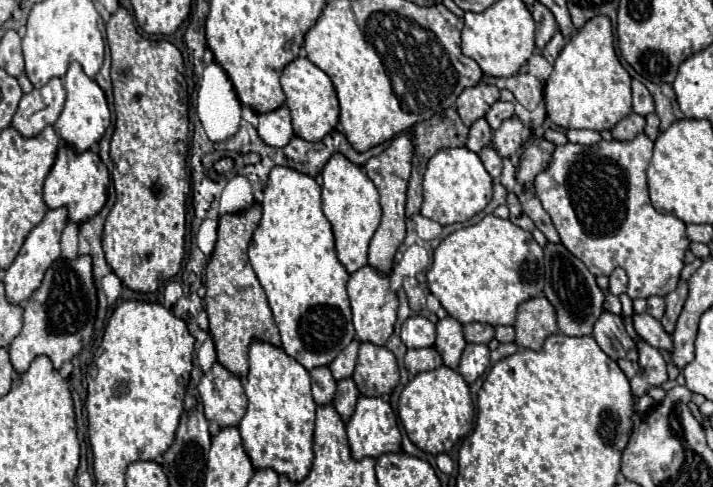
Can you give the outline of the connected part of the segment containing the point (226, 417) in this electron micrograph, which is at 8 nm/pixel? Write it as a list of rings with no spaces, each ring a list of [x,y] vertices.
[[[219,362],[201,378],[199,396],[205,406],[205,418],[217,422],[219,430],[237,426],[247,412],[247,396],[241,380],[227,372]]]

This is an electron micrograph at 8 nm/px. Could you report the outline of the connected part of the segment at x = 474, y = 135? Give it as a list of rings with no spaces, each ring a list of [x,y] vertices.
[[[481,118],[481,120],[477,120],[477,122],[471,126],[471,130],[469,130],[467,148],[469,148],[471,152],[479,154],[481,148],[487,148],[487,146],[491,144],[491,136],[493,136],[493,132],[491,132],[487,120]]]

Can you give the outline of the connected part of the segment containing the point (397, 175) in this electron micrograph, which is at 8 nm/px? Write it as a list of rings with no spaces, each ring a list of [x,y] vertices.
[[[401,134],[393,138],[391,146],[385,152],[381,152],[379,156],[373,156],[363,166],[365,174],[379,190],[381,208],[383,208],[381,224],[369,244],[369,266],[375,268],[379,274],[387,274],[391,270],[391,260],[395,258],[397,248],[405,240],[405,196],[407,196],[407,182],[411,176],[411,162],[413,162],[413,140],[409,134]]]

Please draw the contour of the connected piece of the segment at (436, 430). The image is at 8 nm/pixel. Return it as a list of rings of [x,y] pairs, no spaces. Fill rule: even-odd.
[[[447,366],[417,374],[401,392],[399,420],[411,442],[433,456],[449,452],[473,428],[473,402],[463,376]]]

